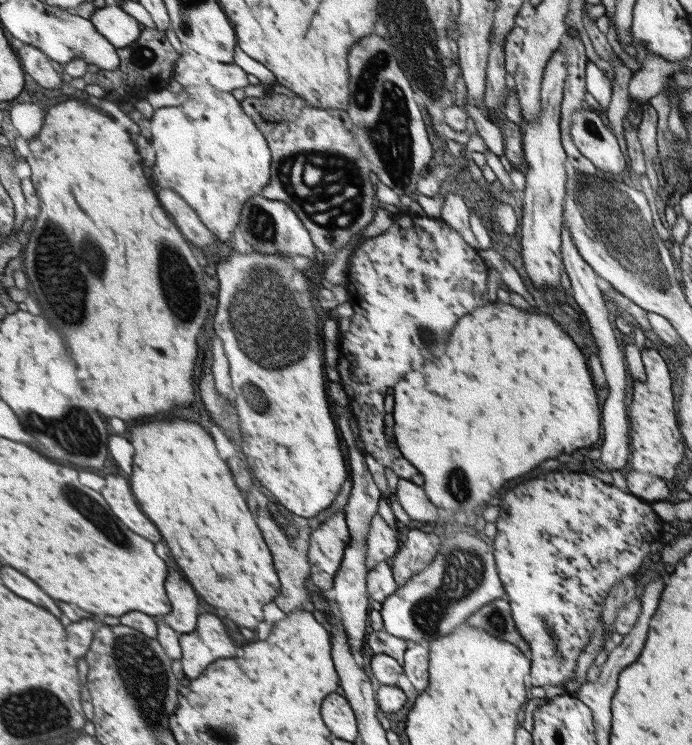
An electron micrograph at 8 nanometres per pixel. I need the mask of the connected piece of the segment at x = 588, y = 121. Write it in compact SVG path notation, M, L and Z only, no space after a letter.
M592 109L577 110L573 114L573 123L571 124L571 135L574 144L578 150L591 160L598 170L610 172L616 176L623 176L624 169L628 169L626 156L622 154L622 148L618 144L618 138L612 134L612 130L602 122L600 113Z

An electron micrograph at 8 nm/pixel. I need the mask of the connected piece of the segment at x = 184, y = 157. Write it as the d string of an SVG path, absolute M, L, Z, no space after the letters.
M208 86L208 94L196 92L192 88L192 100L182 106L158 108L154 115L154 148L158 150L156 172L164 174L174 190L192 202L202 220L229 248L233 232L242 222L243 206L246 201L259 195L268 186L271 175L271 150L263 132L255 122L240 108L240 102L228 92L214 92Z

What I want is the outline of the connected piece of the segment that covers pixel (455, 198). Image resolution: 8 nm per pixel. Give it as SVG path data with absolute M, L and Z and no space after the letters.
M457 191L449 193L443 201L441 218L444 219L446 224L451 225L453 229L456 229L462 234L462 237L472 248L480 249L474 233L472 232L469 216L472 211L464 202L465 198L459 196Z

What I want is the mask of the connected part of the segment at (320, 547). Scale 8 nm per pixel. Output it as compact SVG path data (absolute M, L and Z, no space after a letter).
M344 511L332 515L320 526L321 528L312 530L310 535L312 540L312 548L308 549L308 556L312 556L310 582L314 587L329 594L351 537Z

